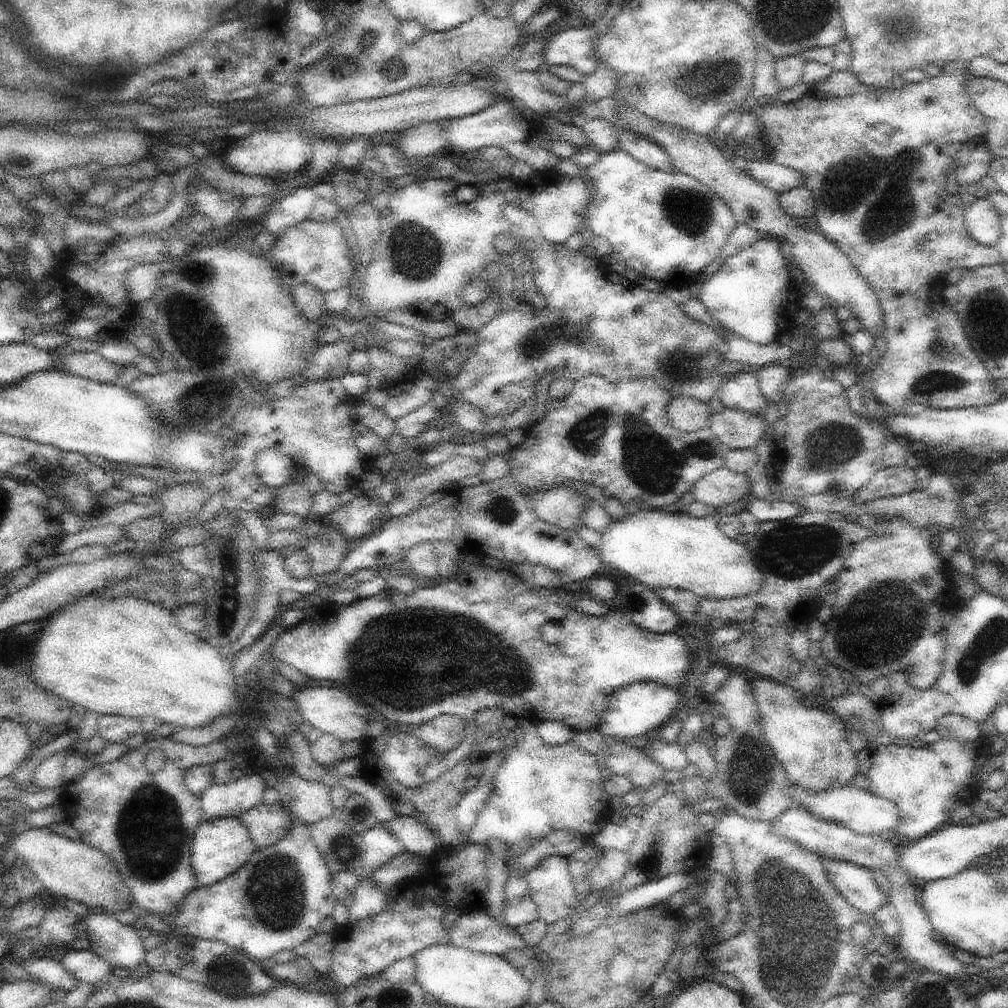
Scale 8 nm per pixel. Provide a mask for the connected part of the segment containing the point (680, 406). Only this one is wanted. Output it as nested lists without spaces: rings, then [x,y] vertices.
[[[685,395],[672,397],[666,410],[672,426],[687,433],[709,427],[713,415],[709,404]]]

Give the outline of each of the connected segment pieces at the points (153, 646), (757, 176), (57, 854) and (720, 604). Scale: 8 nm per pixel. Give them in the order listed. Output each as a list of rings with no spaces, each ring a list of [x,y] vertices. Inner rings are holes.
[[[88,593],[78,598],[76,602],[64,606],[62,610],[54,612],[44,626],[40,628],[40,632],[36,634],[36,644],[34,644],[34,654],[32,654],[32,666],[30,666],[30,676],[40,689],[47,693],[58,695],[60,698],[67,700],[76,709],[80,711],[94,711],[99,716],[105,714],[124,715],[132,718],[146,718],[146,716],[155,716],[156,719],[163,723],[171,724],[173,730],[184,728],[196,728],[206,726],[216,718],[224,718],[228,714],[232,714],[236,718],[236,726],[244,728],[242,716],[246,716],[246,706],[242,706],[242,702],[238,702],[235,694],[234,674],[232,674],[232,666],[235,660],[226,660],[218,654],[218,649],[214,648],[208,640],[202,640],[194,633],[187,633],[177,621],[176,613],[170,612],[163,606],[154,604],[146,599],[139,599],[132,595],[124,595],[123,597],[110,598],[102,593]]]
[[[768,159],[750,160],[746,171],[757,183],[771,188],[779,195],[804,185],[804,177],[797,170]]]
[[[46,827],[24,830],[11,836],[11,840],[11,847],[17,852],[17,856],[22,857],[33,868],[34,874],[52,895],[77,900],[89,908],[101,908],[114,916],[118,912],[132,910],[134,895],[118,872],[115,862],[102,850],[82,840],[53,833]]]
[[[752,595],[717,601],[701,598],[699,599],[699,607],[710,618],[725,617],[734,623],[746,622],[752,621],[755,618],[757,611],[757,600],[755,598]]]

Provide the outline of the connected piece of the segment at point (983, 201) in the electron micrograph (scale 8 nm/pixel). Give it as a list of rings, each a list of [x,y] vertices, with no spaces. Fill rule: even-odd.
[[[981,194],[980,198],[966,209],[965,223],[970,236],[976,242],[991,247],[998,246],[1002,236],[1001,214],[988,196]]]

